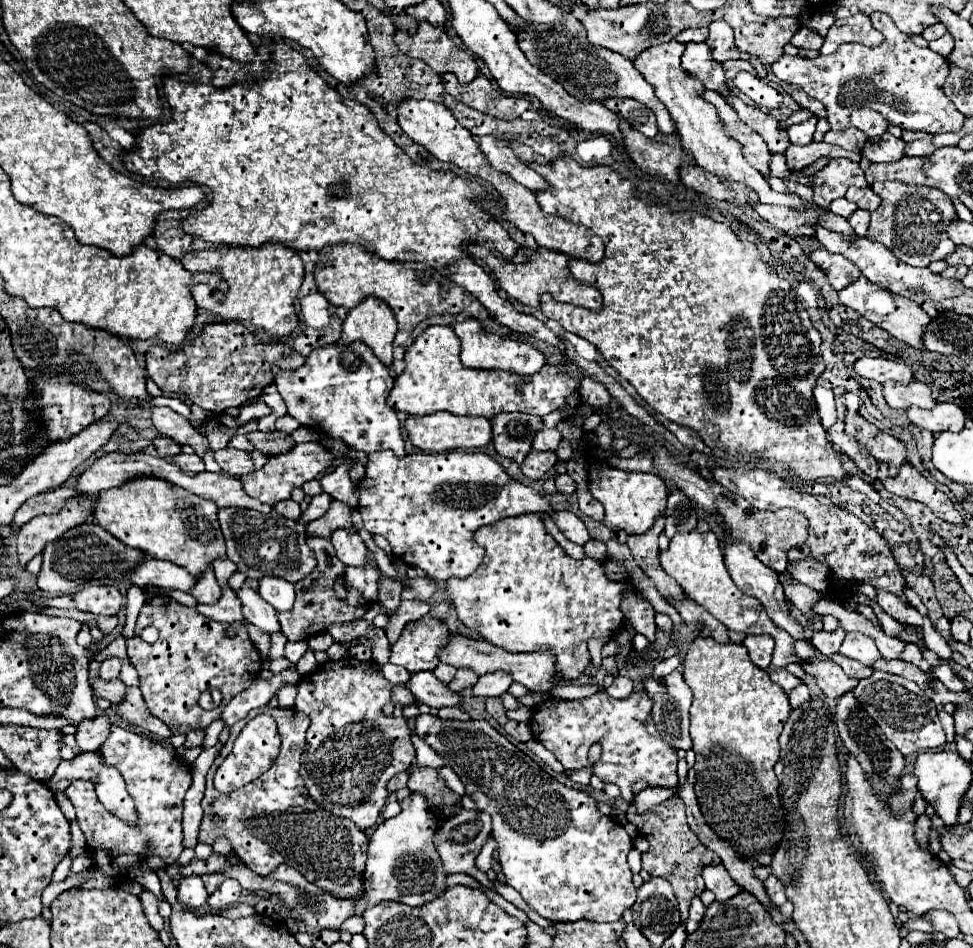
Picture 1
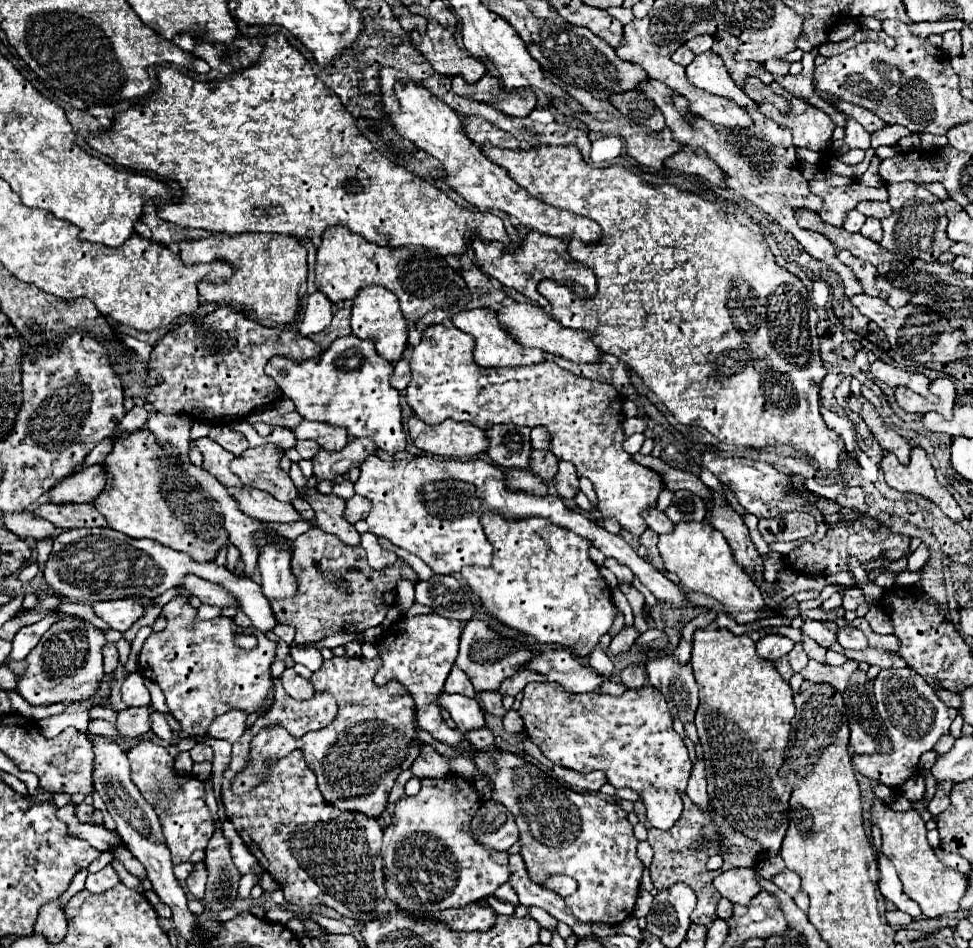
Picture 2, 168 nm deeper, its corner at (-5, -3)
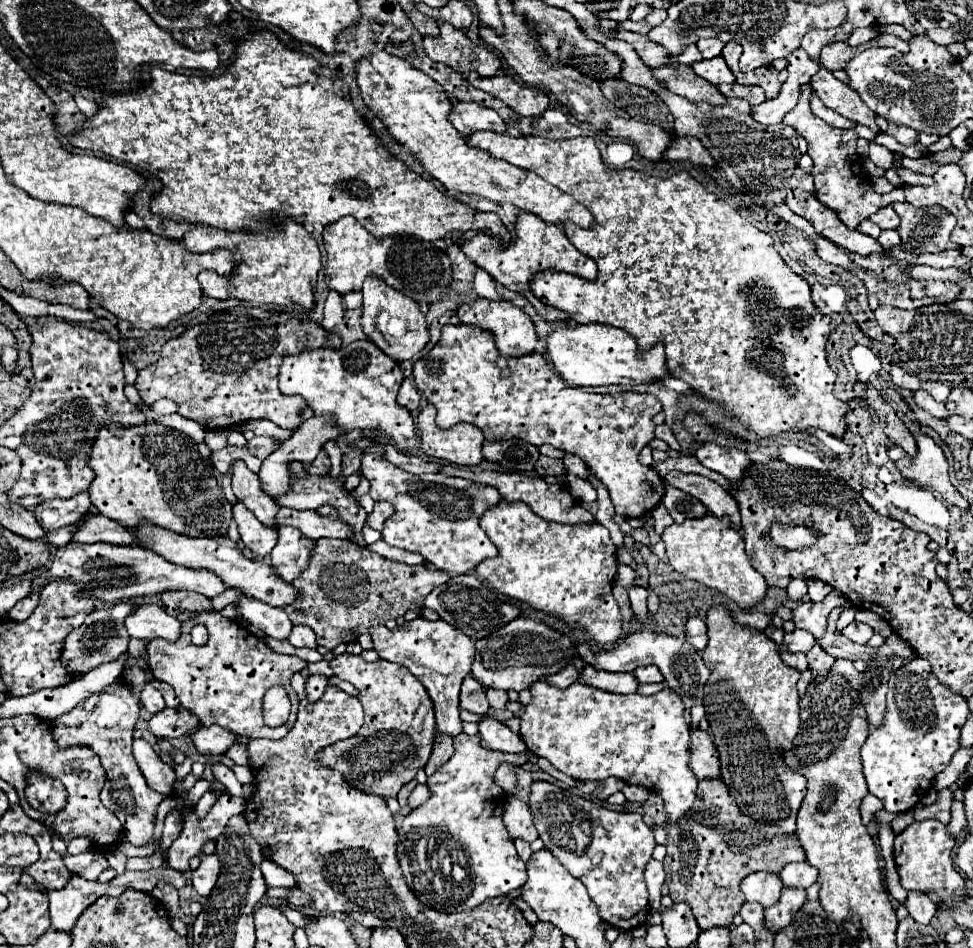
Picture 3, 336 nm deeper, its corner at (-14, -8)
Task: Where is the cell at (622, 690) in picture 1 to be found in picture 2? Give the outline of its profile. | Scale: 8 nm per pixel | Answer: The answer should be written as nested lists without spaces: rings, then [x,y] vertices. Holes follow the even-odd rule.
[[[628,665],[622,673],[622,683],[626,685],[626,689],[638,689],[644,685],[644,667],[642,665]]]

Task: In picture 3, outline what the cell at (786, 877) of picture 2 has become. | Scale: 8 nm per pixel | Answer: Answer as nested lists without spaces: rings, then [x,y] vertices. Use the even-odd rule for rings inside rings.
[[[791,862],[785,864],[779,872],[785,886],[797,886],[797,888],[809,888],[817,882],[817,872],[807,862]]]

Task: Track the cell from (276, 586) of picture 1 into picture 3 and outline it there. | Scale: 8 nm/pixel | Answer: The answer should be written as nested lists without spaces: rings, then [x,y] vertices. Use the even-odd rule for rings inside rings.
[[[281,526],[279,528],[279,542],[271,552],[273,568],[285,582],[293,582],[307,566],[311,558],[311,550],[315,542],[303,536],[297,528]]]

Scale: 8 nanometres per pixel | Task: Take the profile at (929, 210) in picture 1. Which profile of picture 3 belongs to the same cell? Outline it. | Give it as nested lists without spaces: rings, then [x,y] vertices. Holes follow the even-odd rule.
[[[895,202],[893,204],[895,212],[901,218],[901,226],[897,228],[899,236],[901,236],[901,246],[907,252],[941,252],[941,250],[949,250],[949,248],[957,248],[951,240],[949,234],[955,228],[955,216],[951,212],[947,212],[945,208],[939,206],[931,206],[931,208],[915,208],[907,202]]]

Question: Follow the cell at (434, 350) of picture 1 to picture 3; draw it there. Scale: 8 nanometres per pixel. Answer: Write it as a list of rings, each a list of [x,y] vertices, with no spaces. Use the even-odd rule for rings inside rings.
[[[465,324],[443,326],[441,340],[433,346],[433,350],[413,364],[413,380],[417,390],[437,408],[437,426],[451,428],[459,422],[467,422],[477,426],[485,440],[509,440],[521,438],[531,442],[533,446],[551,444],[563,452],[575,454],[585,460],[591,472],[603,484],[607,484],[611,500],[615,504],[615,512],[625,518],[641,518],[651,512],[663,498],[665,484],[661,476],[649,468],[641,466],[637,456],[643,446],[647,446],[655,438],[655,422],[653,416],[661,412],[661,402],[651,394],[623,392],[619,396],[609,394],[587,394],[577,388],[565,386],[565,382],[555,374],[543,354],[531,352],[527,356],[503,356],[495,348],[495,340],[487,330],[471,328]]]

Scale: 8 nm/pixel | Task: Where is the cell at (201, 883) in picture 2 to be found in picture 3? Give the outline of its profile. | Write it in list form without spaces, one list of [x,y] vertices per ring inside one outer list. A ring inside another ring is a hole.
[[[217,854],[201,858],[199,868],[195,872],[191,872],[191,884],[193,884],[193,888],[197,890],[199,896],[211,894],[217,878],[219,878],[219,872],[221,872],[221,864],[219,864]]]

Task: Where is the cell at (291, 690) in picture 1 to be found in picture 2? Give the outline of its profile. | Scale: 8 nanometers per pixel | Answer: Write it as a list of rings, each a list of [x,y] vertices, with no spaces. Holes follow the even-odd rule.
[[[286,669],[282,675],[280,675],[280,681],[282,681],[282,687],[284,691],[292,697],[292,699],[298,699],[298,701],[304,701],[304,699],[310,699],[314,695],[314,687],[308,679],[296,675],[292,669]]]

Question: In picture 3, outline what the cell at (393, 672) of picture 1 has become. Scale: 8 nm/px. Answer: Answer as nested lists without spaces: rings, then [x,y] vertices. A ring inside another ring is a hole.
[[[461,732],[455,738],[455,752],[451,760],[443,764],[433,776],[427,778],[431,798],[423,806],[415,808],[409,816],[405,816],[403,826],[399,828],[399,844],[397,844],[399,864],[409,888],[417,894],[417,898],[423,904],[447,914],[463,912],[463,910],[473,910],[487,898],[509,894],[511,890],[521,888],[525,884],[527,880],[525,862],[519,858],[513,840],[503,824],[503,806],[507,794],[495,784],[493,776],[501,764],[521,766],[531,755],[529,750],[518,755],[487,750],[479,744],[479,734],[467,736]]]

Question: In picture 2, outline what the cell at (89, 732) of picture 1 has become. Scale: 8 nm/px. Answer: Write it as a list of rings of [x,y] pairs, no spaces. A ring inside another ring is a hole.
[[[128,707],[124,711],[118,711],[118,719],[116,719],[116,729],[120,737],[126,739],[136,739],[144,733],[150,731],[150,723],[148,723],[148,715],[150,709],[146,707]]]

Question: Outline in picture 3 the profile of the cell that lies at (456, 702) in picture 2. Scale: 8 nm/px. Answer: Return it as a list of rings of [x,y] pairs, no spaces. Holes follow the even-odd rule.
[[[487,716],[483,722],[479,722],[479,734],[483,748],[487,750],[499,750],[511,754],[527,752],[527,746],[521,740],[521,736],[511,732],[503,722],[495,720],[493,716]]]

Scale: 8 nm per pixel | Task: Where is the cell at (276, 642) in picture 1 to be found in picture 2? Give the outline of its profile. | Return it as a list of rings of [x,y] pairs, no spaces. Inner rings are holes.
[[[276,625],[274,633],[278,635],[280,641],[284,641],[286,645],[292,645],[292,641],[294,641],[294,629],[290,625]]]

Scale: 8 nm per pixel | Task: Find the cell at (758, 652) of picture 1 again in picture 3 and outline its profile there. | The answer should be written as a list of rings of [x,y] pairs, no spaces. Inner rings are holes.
[[[795,628],[793,632],[785,634],[785,644],[789,652],[809,652],[815,646],[815,636],[811,636],[807,630]]]

